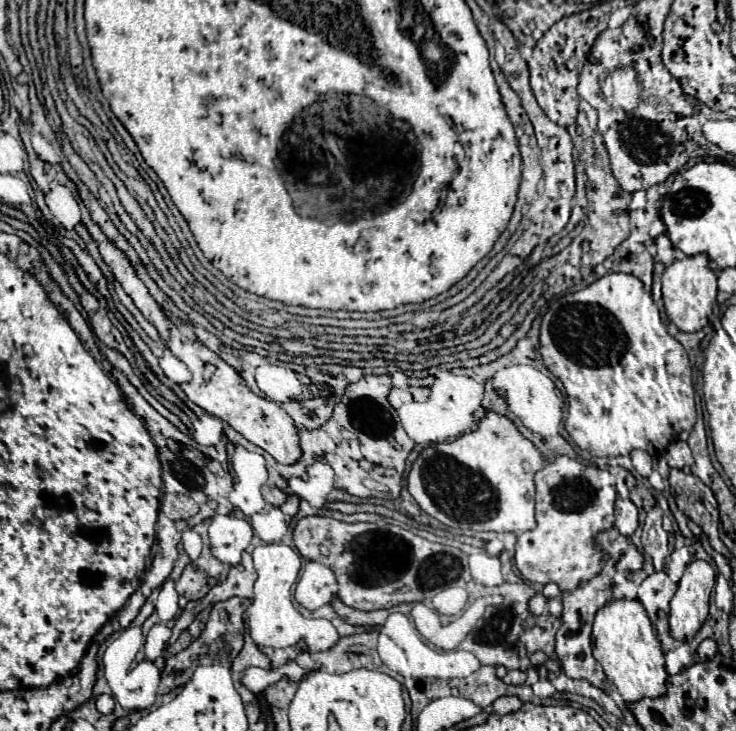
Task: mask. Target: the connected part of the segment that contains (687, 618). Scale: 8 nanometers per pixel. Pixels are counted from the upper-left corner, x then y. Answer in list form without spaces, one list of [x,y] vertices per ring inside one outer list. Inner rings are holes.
[[[693,561],[685,569],[671,599],[669,631],[679,641],[691,641],[709,615],[709,597],[716,583],[716,571],[707,561]]]

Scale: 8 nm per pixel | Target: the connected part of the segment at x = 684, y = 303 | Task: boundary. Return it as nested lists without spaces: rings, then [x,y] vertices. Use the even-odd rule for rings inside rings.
[[[693,255],[681,261],[673,261],[661,277],[663,281],[663,303],[667,317],[679,327],[679,331],[701,331],[709,315],[713,313],[713,305],[717,299],[717,276],[709,269],[707,255]]]

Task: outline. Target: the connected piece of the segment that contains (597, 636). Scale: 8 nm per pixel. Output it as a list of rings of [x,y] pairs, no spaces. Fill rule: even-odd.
[[[611,599],[601,607],[593,621],[593,643],[595,659],[601,663],[607,679],[613,681],[625,703],[665,693],[667,671],[663,649],[639,599]]]

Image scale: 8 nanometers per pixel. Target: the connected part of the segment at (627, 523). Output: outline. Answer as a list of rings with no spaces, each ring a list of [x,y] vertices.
[[[617,499],[617,503],[615,503],[615,527],[625,537],[631,537],[635,533],[635,529],[639,527],[639,511],[633,505],[633,501]]]

